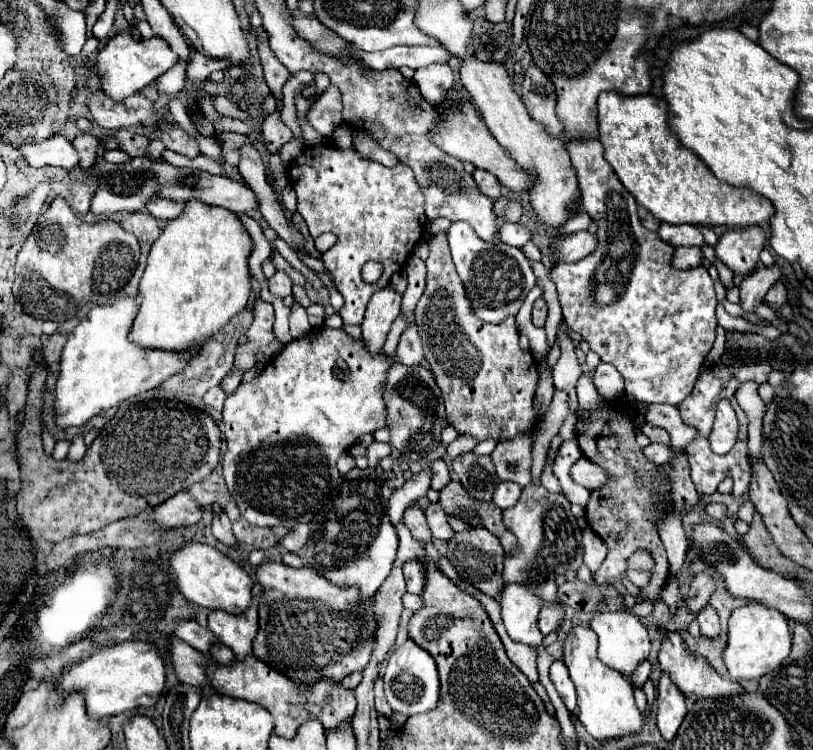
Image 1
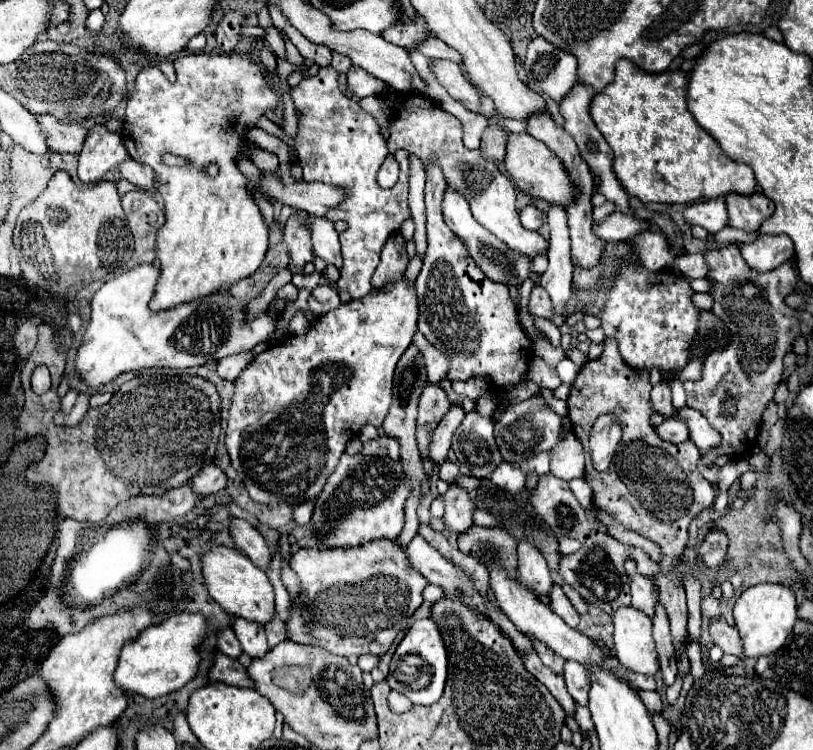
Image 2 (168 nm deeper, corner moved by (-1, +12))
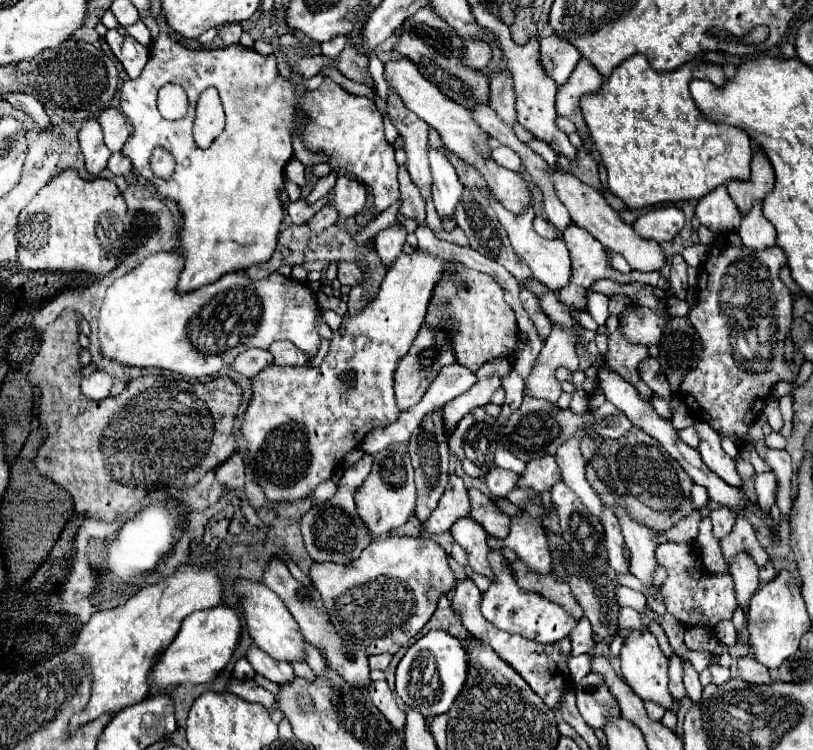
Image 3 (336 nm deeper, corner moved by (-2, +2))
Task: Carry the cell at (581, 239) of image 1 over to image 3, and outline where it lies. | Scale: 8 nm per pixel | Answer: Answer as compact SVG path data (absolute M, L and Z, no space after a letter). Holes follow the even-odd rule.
M664 205L664 207L652 209L640 215L638 221L634 223L634 229L638 235L658 243L672 241L682 227L684 227L684 213L676 205Z

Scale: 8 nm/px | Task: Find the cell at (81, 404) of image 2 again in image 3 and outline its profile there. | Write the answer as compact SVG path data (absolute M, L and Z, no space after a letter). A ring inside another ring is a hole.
M96 371L82 379L82 391L88 399L102 399L110 395L110 389L114 385L114 379L106 371Z

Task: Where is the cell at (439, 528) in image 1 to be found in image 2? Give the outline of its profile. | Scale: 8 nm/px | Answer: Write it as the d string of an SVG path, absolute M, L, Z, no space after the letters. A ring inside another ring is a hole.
M451 485L447 493L439 497L445 503L445 513L443 513L445 527L455 533L465 533L473 525L473 509L475 509L467 493L463 493L463 489L459 489L457 485Z

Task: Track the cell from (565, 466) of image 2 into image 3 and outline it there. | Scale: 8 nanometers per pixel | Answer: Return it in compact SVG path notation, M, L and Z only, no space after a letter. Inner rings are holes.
M546 455L526 463L526 469L518 479L518 487L530 487L538 493L544 493L544 491L550 491L552 485L558 483L560 479L562 477L560 477L556 459L552 455Z

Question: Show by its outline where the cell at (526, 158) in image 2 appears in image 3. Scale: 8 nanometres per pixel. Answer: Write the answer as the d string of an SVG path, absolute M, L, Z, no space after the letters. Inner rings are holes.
M554 169L554 187L556 187L556 195L558 199L568 207L570 211L570 217L572 221L586 229L592 237L596 237L604 247L608 247L612 253L618 253L622 255L628 265L634 269L634 271L642 271L642 273L652 273L652 271L660 271L666 263L666 255L660 247L660 243L652 241L652 239L644 239L640 237L632 225L628 225L626 221L622 221L622 217L618 215L618 211L614 211L602 193L594 191L592 187L584 185L582 181L578 181L572 173L564 173L564 171L558 171Z

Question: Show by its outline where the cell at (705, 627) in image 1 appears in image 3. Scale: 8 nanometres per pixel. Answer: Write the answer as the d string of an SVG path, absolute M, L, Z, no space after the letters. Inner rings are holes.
M742 657L738 661L738 669L740 669L740 677L748 683L754 683L754 685L768 685L768 683L774 683L774 679L770 677L768 673L768 667L760 665L756 659L752 657Z

